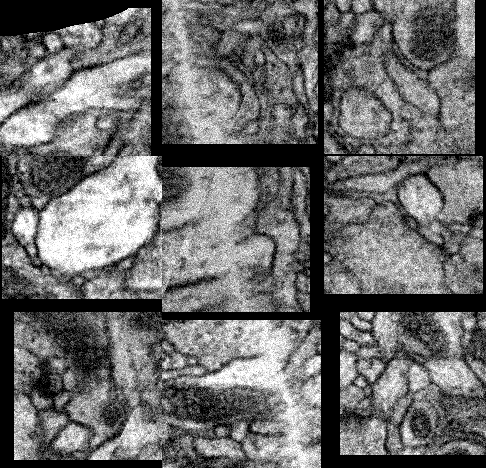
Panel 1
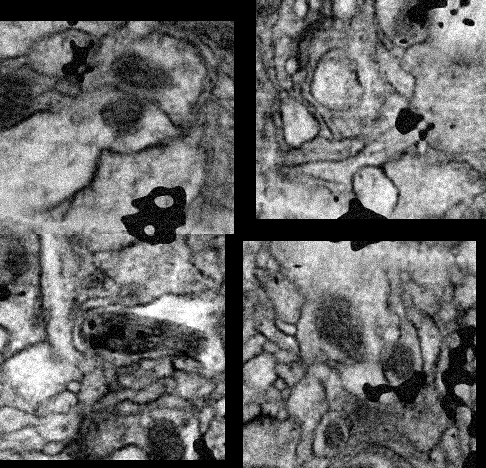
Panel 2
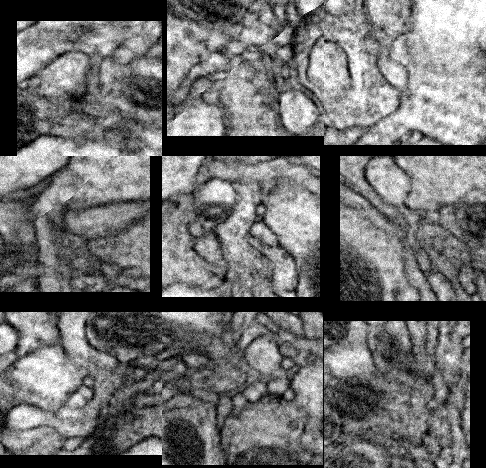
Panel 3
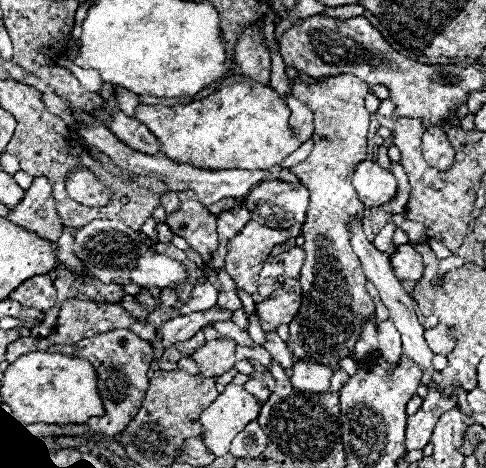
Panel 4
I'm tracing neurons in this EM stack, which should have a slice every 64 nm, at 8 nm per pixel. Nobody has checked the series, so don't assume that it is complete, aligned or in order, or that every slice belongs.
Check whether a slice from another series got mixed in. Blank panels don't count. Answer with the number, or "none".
none

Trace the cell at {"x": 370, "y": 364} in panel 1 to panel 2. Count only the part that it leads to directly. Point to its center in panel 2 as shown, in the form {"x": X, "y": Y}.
{"x": 292, "y": 374}

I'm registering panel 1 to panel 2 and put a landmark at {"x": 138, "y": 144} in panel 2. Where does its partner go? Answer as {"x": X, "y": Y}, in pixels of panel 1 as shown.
{"x": 182, "y": 218}

